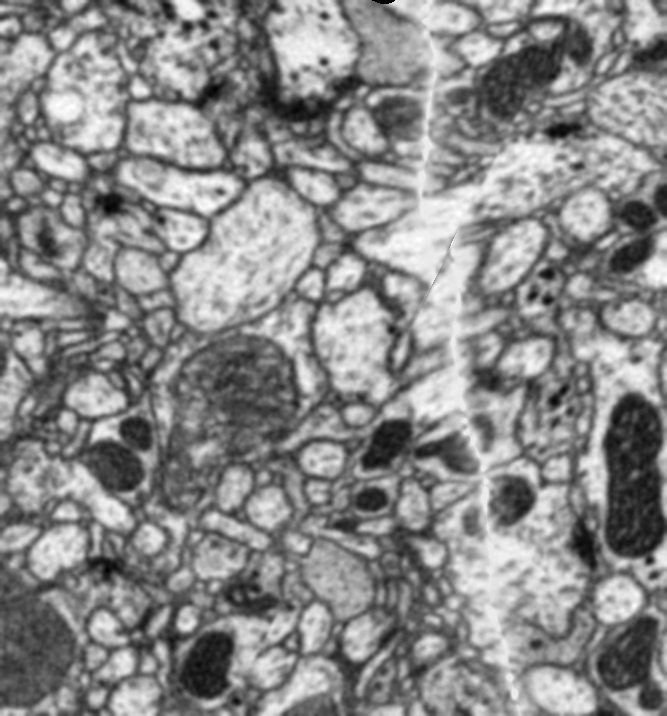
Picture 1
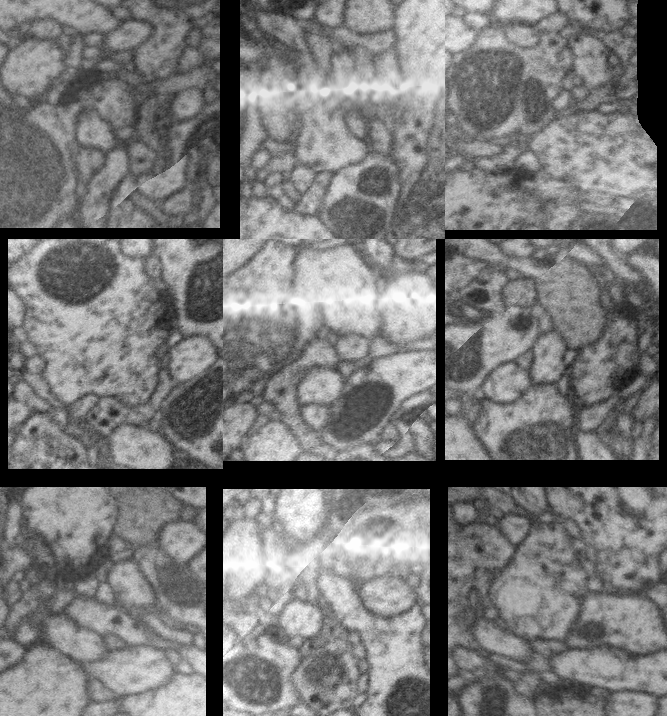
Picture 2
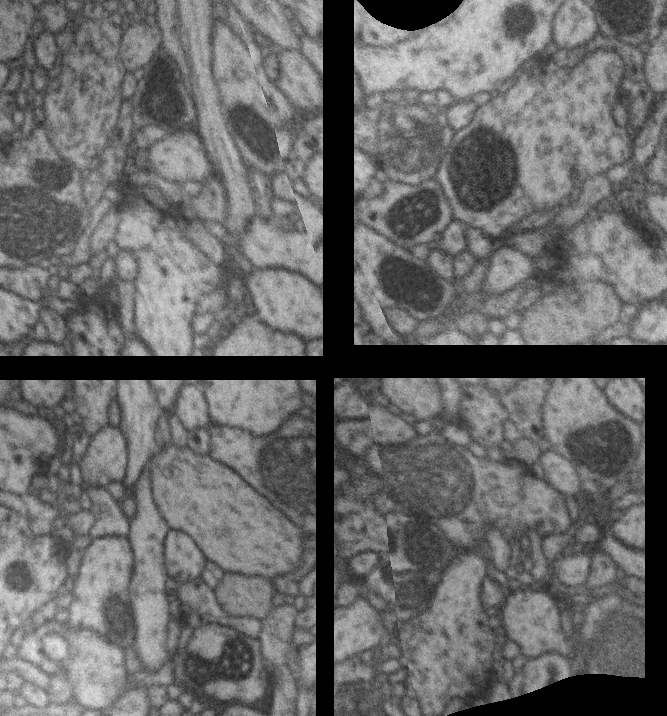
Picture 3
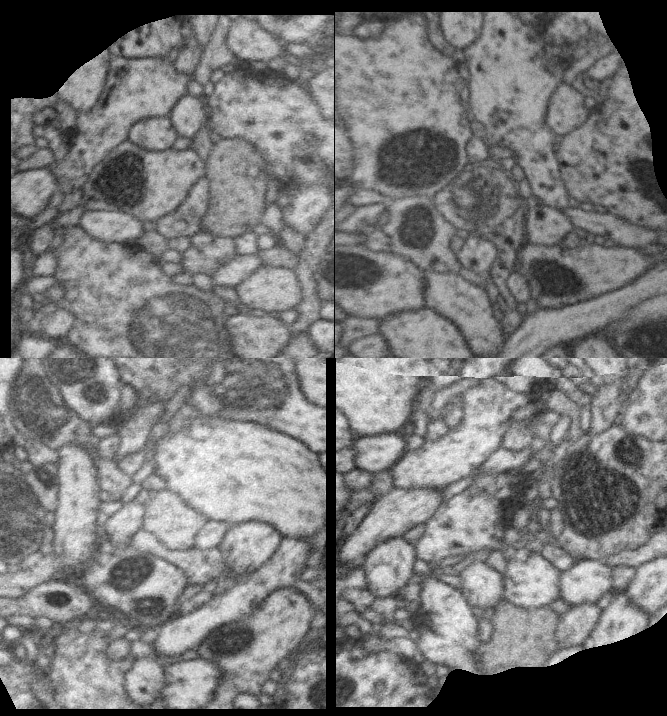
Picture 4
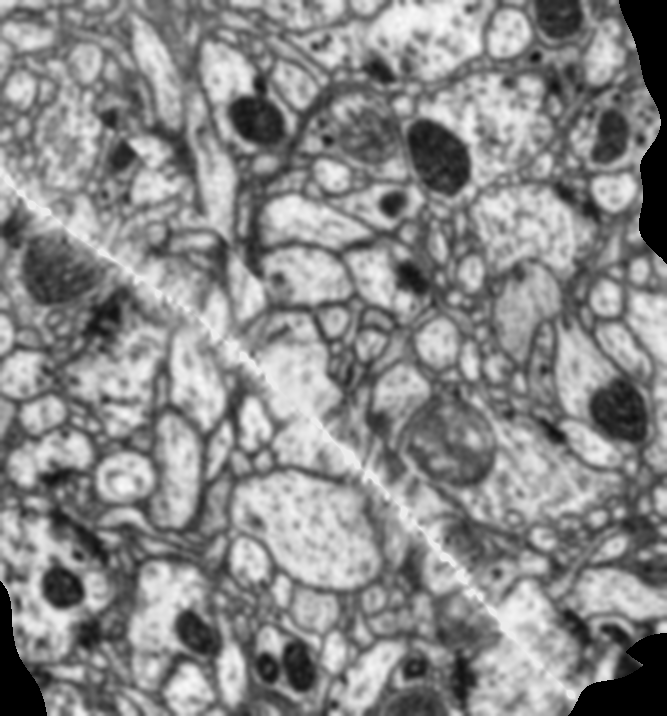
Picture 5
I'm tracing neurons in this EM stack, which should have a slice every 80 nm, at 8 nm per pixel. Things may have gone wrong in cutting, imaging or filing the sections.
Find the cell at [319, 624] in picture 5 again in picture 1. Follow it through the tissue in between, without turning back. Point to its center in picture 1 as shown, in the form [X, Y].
[139, 273]

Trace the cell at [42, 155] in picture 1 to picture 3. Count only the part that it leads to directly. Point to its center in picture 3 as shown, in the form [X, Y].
[129, 711]

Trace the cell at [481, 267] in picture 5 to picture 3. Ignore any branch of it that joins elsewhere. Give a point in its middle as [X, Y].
[510, 266]

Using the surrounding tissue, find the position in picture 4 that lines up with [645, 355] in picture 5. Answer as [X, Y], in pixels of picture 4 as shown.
[138, 123]

